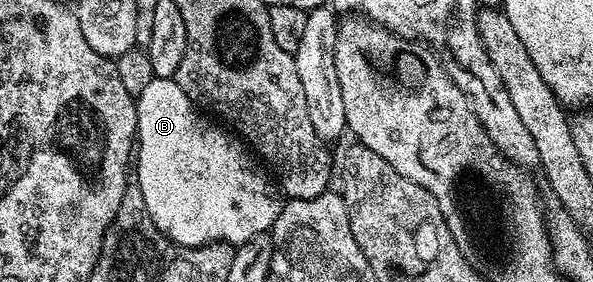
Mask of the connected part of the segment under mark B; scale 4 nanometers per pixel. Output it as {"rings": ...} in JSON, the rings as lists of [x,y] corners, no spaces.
{"rings":[[[170,77],[152,79],[149,87],[145,87],[145,91],[141,91],[137,98],[135,110],[137,164],[133,173],[134,176],[135,173],[139,176],[137,184],[153,223],[170,241],[177,245],[186,245],[188,249],[212,243],[238,247],[270,231],[279,214],[281,201],[271,194],[266,179],[255,170],[256,158],[238,136],[232,135],[226,128],[204,116],[191,102],[189,95],[185,95],[185,91],[181,91],[178,83]]]}

